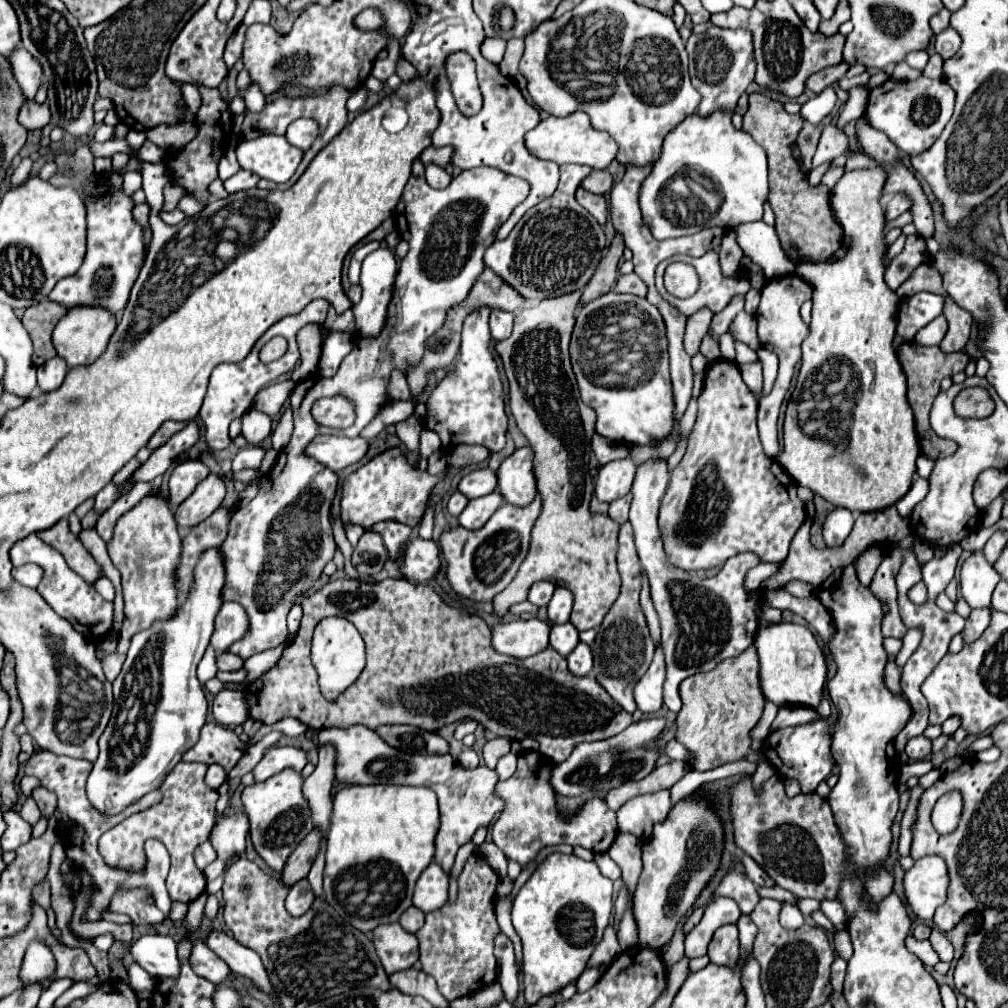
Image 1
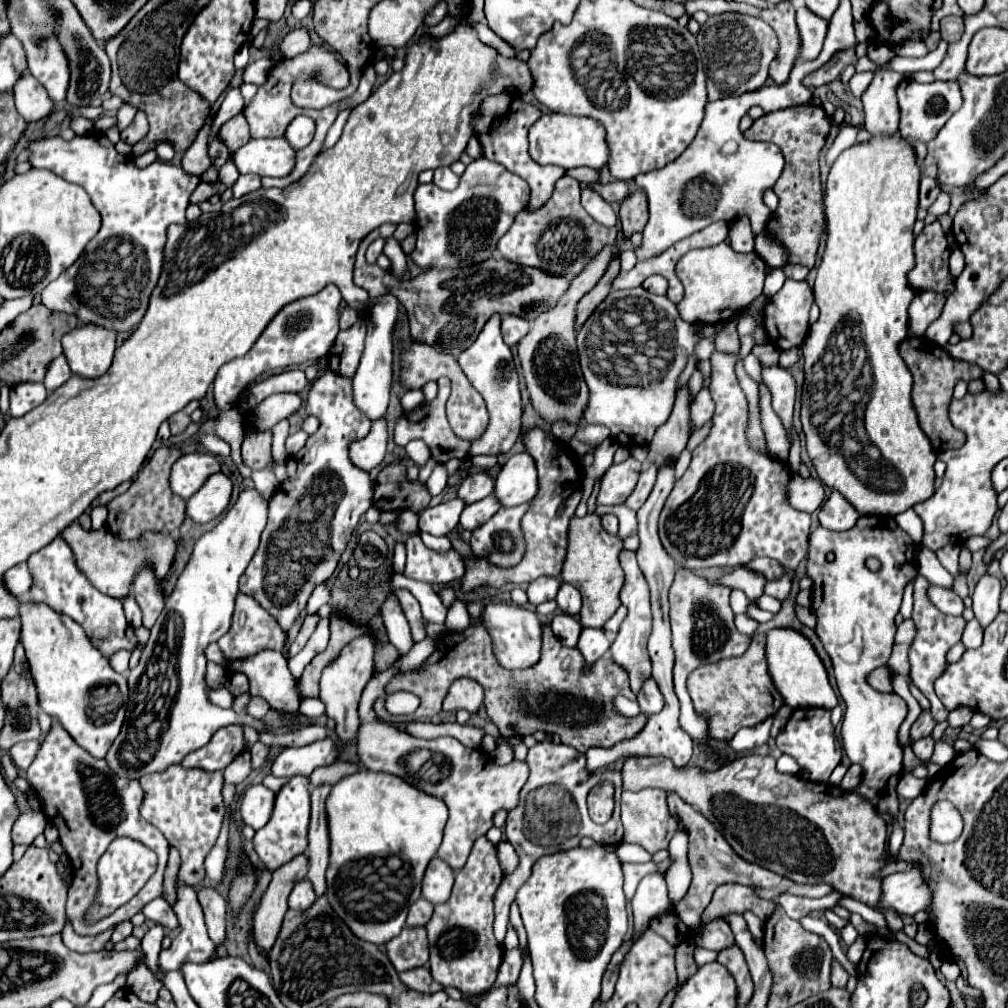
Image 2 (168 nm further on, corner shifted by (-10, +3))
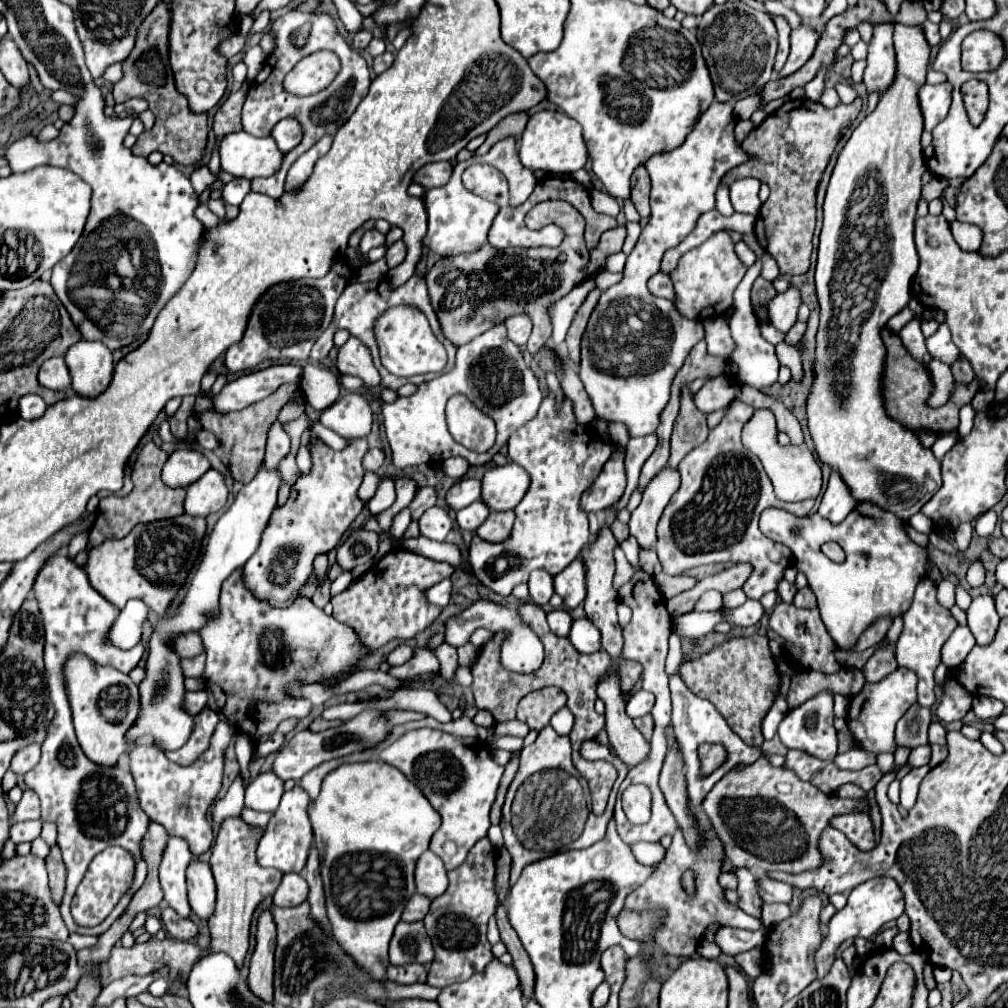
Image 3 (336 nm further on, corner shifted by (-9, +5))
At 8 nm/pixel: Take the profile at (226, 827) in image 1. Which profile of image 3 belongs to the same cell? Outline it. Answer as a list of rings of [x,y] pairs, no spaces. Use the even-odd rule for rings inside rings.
[[[273,771],[259,773],[245,789],[245,807],[253,811],[275,811],[283,795],[283,779]]]

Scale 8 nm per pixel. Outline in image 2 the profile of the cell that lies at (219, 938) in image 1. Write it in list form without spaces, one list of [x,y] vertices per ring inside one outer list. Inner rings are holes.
[[[200,887],[198,899],[204,909],[210,939],[216,945],[222,945],[226,941],[226,901],[218,895],[216,889],[210,887]]]

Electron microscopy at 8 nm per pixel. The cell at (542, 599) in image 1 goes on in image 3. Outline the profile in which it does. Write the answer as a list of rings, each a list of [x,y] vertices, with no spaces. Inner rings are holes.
[[[533,571],[529,577],[529,595],[535,605],[545,607],[553,595],[553,577],[547,571]]]

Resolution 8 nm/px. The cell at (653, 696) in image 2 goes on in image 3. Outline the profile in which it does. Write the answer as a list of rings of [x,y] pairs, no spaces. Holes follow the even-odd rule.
[[[641,689],[641,691],[631,695],[631,699],[627,703],[627,715],[631,719],[635,719],[635,717],[641,717],[641,715],[649,713],[651,707],[653,707],[653,695],[649,695],[647,691]]]

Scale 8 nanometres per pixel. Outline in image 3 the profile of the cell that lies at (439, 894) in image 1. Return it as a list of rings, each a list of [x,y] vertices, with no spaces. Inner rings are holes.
[[[425,851],[415,867],[415,885],[417,893],[433,899],[447,889],[447,871],[437,855]]]

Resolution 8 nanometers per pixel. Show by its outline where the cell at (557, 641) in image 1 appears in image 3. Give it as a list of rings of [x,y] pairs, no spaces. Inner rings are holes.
[[[549,609],[547,611],[547,623],[555,635],[567,637],[569,627],[571,627],[571,615],[565,609]]]

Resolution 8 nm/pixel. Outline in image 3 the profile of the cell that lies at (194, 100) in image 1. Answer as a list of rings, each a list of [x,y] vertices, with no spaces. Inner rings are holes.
[[[205,171],[205,173],[193,173],[193,175],[191,175],[191,183],[195,185],[195,191],[197,191],[197,193],[205,191],[205,187],[207,187],[213,179],[215,179],[215,177],[211,177],[209,171]]]

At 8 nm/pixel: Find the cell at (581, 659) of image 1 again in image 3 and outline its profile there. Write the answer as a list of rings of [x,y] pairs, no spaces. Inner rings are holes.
[[[587,617],[573,619],[571,631],[569,631],[569,641],[573,643],[573,647],[579,653],[595,653],[595,651],[599,651],[601,649],[599,639],[601,637],[599,637],[597,627]]]

